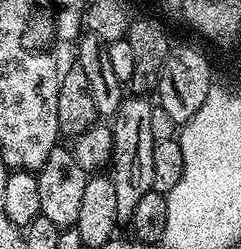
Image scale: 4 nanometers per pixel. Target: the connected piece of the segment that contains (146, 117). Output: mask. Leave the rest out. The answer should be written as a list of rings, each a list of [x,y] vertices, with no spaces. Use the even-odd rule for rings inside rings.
[[[129,95],[118,106],[115,116],[111,117],[110,127],[112,129],[112,158],[110,161],[110,175],[114,182],[114,199],[115,205],[118,206],[118,221],[131,221],[135,207],[147,192],[152,191],[152,183],[154,182],[154,146],[156,139],[154,134],[150,134],[150,114],[152,113],[154,104],[151,99],[145,98],[143,95]]]

